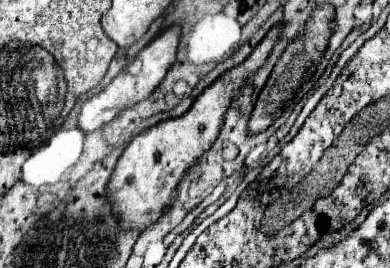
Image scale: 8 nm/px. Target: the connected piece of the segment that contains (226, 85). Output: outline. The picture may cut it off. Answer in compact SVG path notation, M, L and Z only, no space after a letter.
M278 27L270 29L260 45L252 51L252 55L242 65L230 69L218 81L214 81L182 117L162 121L132 139L128 149L118 159L108 189L112 197L112 211L120 217L124 227L144 229L162 215L162 209L172 201L182 175L206 149L210 149L210 145L218 137L224 113L230 107L232 97L238 93L244 81L264 65L274 41L278 39L278 33Z

